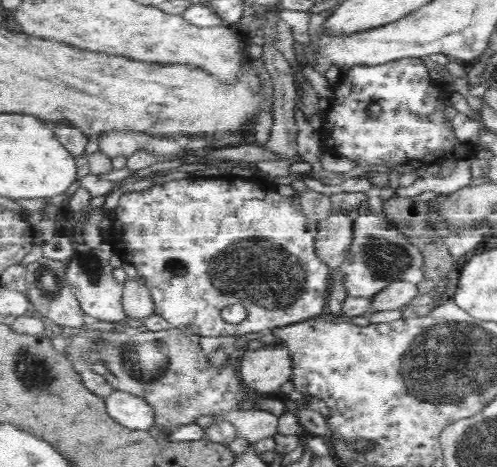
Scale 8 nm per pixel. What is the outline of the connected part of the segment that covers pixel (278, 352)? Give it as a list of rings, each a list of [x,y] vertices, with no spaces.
[[[274,341],[270,345],[265,345],[259,350],[243,350],[241,354],[242,366],[240,366],[240,372],[242,381],[248,386],[248,388],[254,390],[260,395],[274,395],[275,391],[286,384],[291,382],[293,375],[292,370],[295,368],[295,360],[291,350],[281,341]]]

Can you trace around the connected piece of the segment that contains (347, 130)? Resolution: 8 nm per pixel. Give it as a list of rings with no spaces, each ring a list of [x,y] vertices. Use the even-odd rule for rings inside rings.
[[[406,57],[399,58],[395,61],[385,62],[384,64],[377,64],[372,66],[356,65],[350,67],[349,70],[344,70],[342,79],[328,90],[328,94],[331,97],[330,110],[326,110],[324,112],[324,122],[320,128],[323,146],[327,147],[330,153],[345,156],[351,160],[356,160],[358,164],[388,164],[388,162],[399,162],[399,164],[414,163],[416,168],[418,168],[418,170],[421,172],[423,168],[434,163],[439,162],[444,164],[448,159],[458,160],[474,156],[474,148],[472,148],[471,145],[464,145],[458,142],[453,137],[453,132],[451,132],[451,124],[447,124],[447,122],[443,121],[443,116],[441,114],[442,111],[446,108],[444,100],[441,99],[443,94],[439,92],[438,87],[436,87],[436,84],[431,80],[430,69],[428,69],[428,65],[426,65],[426,61],[424,61],[424,59],[425,57]],[[372,106],[376,106],[376,108],[380,110],[376,116],[372,116],[372,114],[370,114],[370,108],[372,108]]]

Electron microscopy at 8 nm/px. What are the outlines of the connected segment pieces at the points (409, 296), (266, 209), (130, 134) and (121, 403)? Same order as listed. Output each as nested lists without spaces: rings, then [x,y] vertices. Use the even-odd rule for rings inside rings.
[[[404,280],[390,282],[371,298],[370,313],[404,308],[418,294],[417,284]]]
[[[240,177],[229,182],[223,179],[191,179],[169,180],[152,184],[144,190],[138,192],[124,192],[117,200],[118,207],[112,212],[112,251],[118,255],[122,262],[130,264],[136,268],[136,281],[144,284],[152,294],[154,299],[156,314],[170,322],[172,327],[187,331],[189,334],[197,333],[200,336],[246,336],[250,332],[267,332],[268,330],[280,329],[282,327],[300,322],[314,317],[320,317],[325,313],[328,297],[331,296],[332,281],[335,270],[331,269],[324,262],[316,257],[315,241],[318,229],[318,222],[308,219],[302,213],[302,208],[298,198],[282,196],[274,187],[268,184],[260,184],[260,177],[242,179]],[[240,304],[246,309],[246,318],[242,322],[226,322],[222,318],[222,310],[226,306]]]
[[[103,130],[97,134],[99,149],[110,157],[129,156],[137,148],[152,149],[158,156],[166,154],[184,154],[178,150],[174,140],[146,132],[146,130]]]
[[[118,390],[105,401],[108,414],[119,426],[148,432],[155,428],[156,413],[145,400]]]

